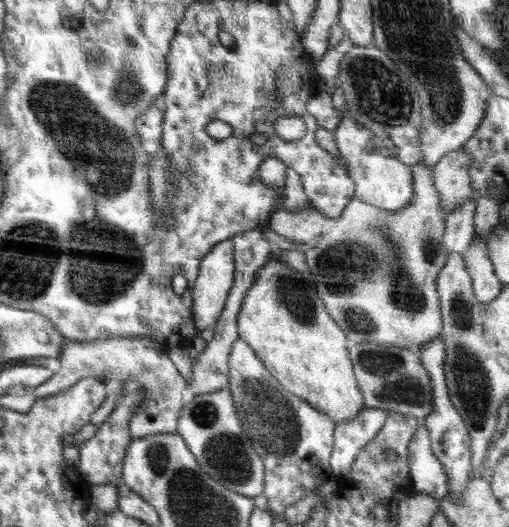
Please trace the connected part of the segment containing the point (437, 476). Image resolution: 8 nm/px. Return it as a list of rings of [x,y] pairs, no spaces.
[[[422,424],[408,445],[408,462],[416,493],[428,493],[439,500],[448,493],[448,477],[443,464],[433,455],[428,429]]]

